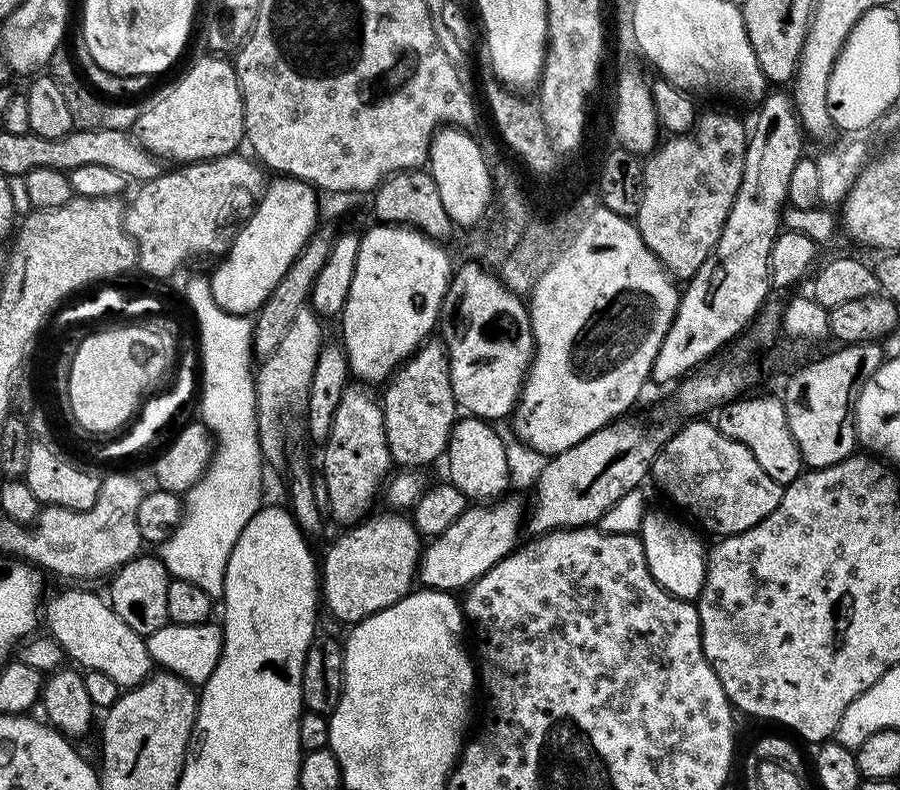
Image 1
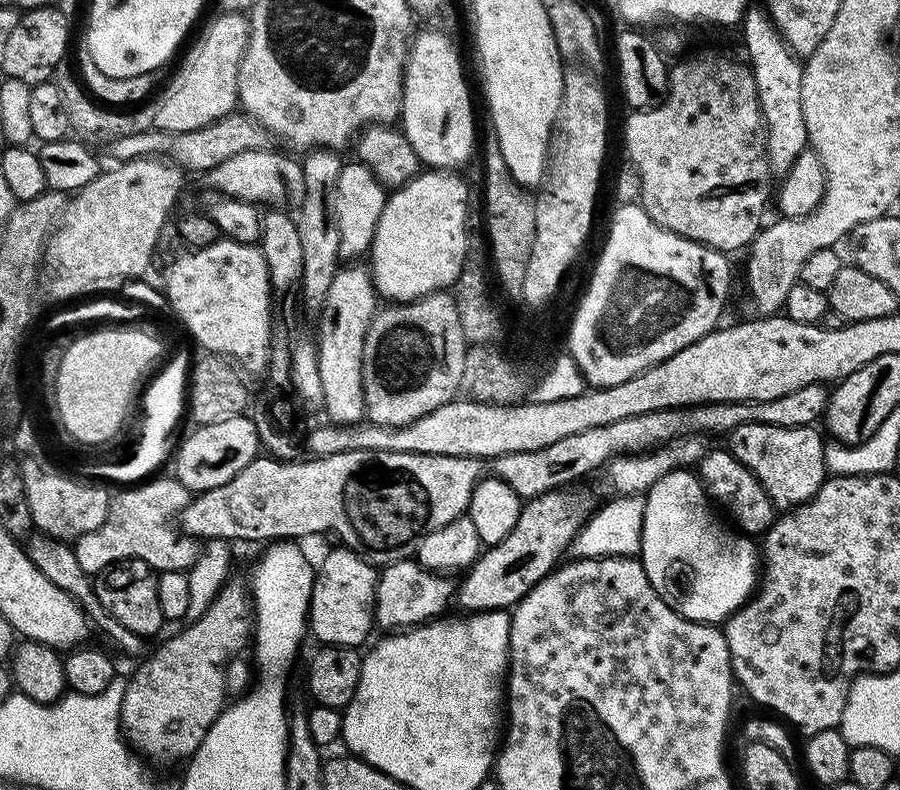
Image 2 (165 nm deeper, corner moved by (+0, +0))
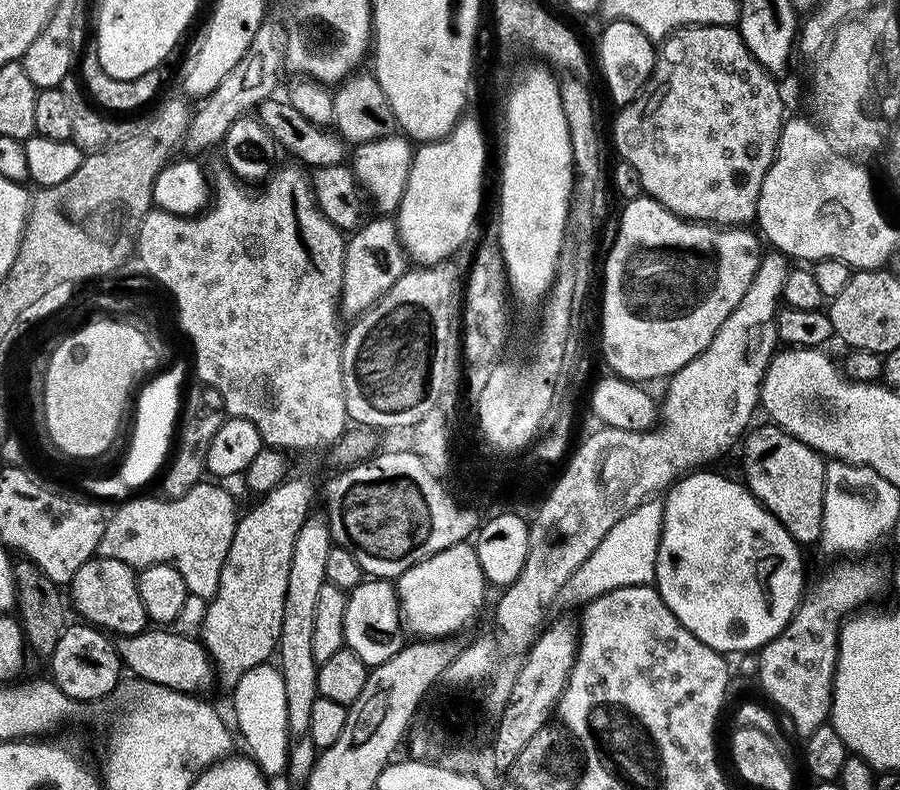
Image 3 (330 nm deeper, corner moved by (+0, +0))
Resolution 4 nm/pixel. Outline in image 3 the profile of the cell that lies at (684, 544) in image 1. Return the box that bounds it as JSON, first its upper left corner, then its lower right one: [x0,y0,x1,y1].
[654,470,806,654]

